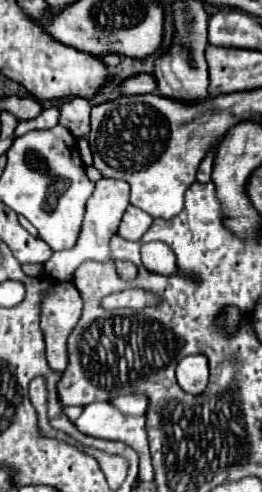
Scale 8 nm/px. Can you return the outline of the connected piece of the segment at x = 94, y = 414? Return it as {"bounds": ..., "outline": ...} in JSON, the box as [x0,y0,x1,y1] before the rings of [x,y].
{"bounds":[74,400,152,472],"outline":[[[104,400],[104,402],[92,402],[84,408],[82,416],[74,422],[76,428],[88,436],[94,436],[94,438],[104,438],[104,440],[120,440],[120,442],[126,442],[130,444],[136,452],[138,452],[139,457],[139,471],[140,472],[140,462],[152,462],[152,456],[150,456],[150,446],[148,446],[148,436],[146,436],[146,414],[144,416],[126,416],[124,412],[120,412],[116,406],[112,406],[110,400]]]}

